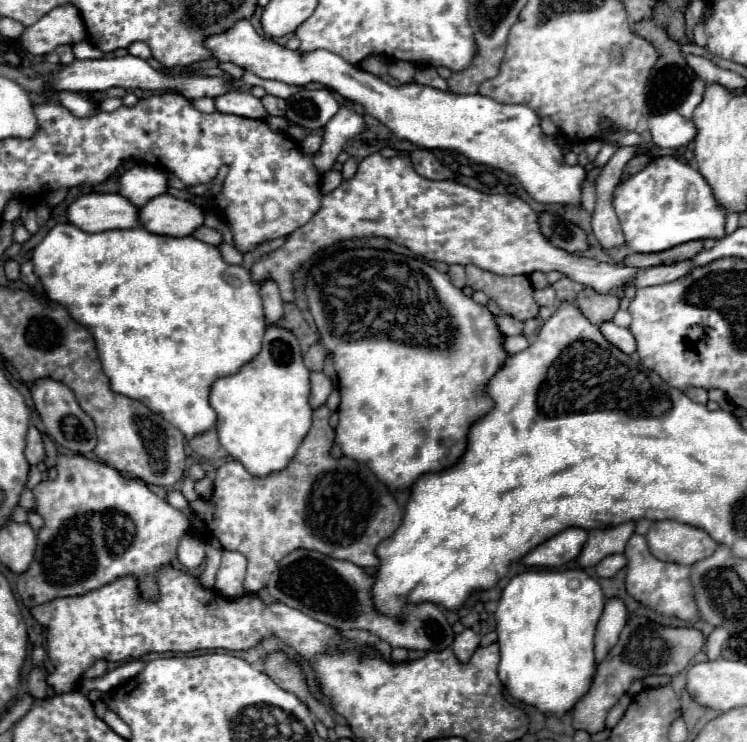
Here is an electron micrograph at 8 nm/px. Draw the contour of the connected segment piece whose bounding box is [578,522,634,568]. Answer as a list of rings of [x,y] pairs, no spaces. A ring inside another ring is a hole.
[[[634,522],[618,524],[616,528],[590,530],[588,542],[584,544],[582,554],[578,556],[578,564],[582,568],[590,568],[590,566],[596,566],[608,554],[624,552],[624,546],[632,534],[634,534]]]

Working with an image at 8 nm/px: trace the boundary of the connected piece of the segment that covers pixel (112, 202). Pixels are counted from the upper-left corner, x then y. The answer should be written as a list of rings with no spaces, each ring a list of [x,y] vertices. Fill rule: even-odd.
[[[84,194],[68,206],[68,220],[84,232],[140,226],[140,208],[120,194]]]

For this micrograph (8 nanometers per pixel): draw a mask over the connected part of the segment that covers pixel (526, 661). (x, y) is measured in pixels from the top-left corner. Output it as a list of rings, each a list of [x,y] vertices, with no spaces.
[[[580,568],[514,576],[494,612],[500,646],[498,676],[510,696],[554,716],[570,712],[588,694],[596,674],[594,630],[602,610],[600,584]]]

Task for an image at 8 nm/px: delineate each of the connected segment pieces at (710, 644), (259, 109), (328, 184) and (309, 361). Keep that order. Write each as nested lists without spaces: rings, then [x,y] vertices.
[[[714,628],[714,632],[706,638],[706,654],[708,660],[718,660],[722,652],[722,644],[728,638],[728,632],[724,628]]]
[[[226,92],[216,98],[216,110],[222,114],[234,114],[234,116],[244,116],[244,118],[266,118],[268,112],[262,106],[258,98],[254,98],[250,92]]]
[[[326,172],[324,176],[322,176],[322,182],[320,182],[320,188],[322,188],[322,192],[324,194],[328,194],[328,192],[332,192],[334,188],[338,188],[340,186],[340,182],[342,182],[342,176],[340,176],[340,172]]]
[[[318,342],[314,346],[310,346],[310,350],[306,352],[304,356],[304,364],[310,372],[322,372],[324,368],[324,358],[326,358],[326,352],[324,352],[324,346]]]

